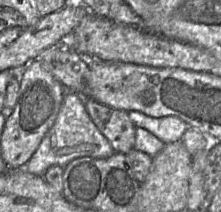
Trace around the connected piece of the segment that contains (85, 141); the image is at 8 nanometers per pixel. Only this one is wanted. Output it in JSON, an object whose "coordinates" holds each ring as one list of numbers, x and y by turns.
{"coordinates":[[66,92,53,126,46,133,37,150,23,167,25,171,43,177,51,166,58,165,64,168,77,158,105,159,115,153,109,141,91,120,86,110,84,99,81,94]]}

